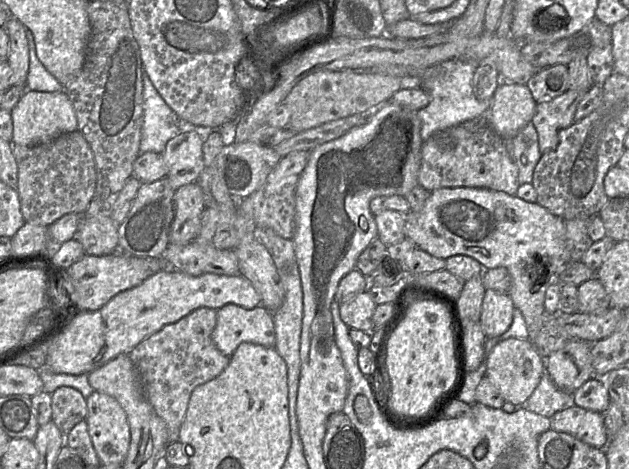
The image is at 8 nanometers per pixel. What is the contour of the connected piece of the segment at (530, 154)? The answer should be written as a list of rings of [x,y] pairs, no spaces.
[[[533,123],[527,124],[514,138],[505,140],[508,153],[518,167],[519,184],[532,184],[534,169],[542,156]]]

